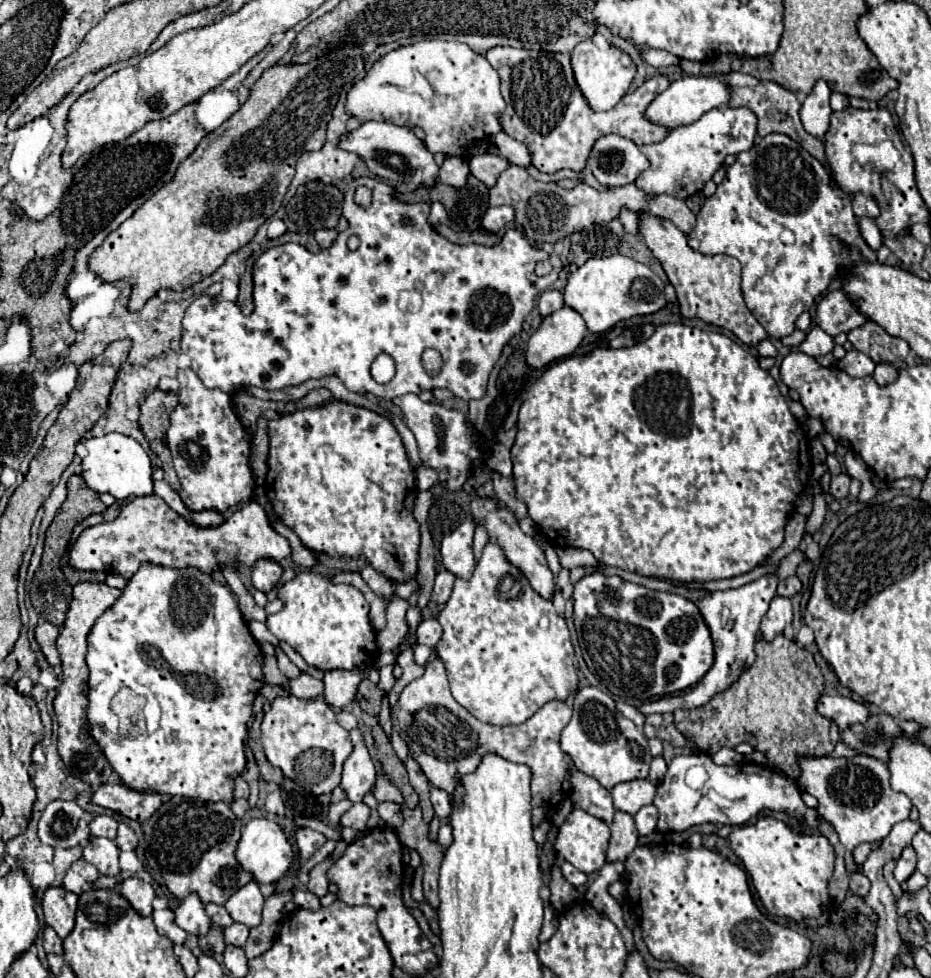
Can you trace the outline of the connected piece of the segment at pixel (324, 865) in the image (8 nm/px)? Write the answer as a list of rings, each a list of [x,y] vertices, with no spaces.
[[[336,841],[336,849],[322,861],[322,863],[318,863],[318,865],[314,865],[312,867],[312,871],[310,871],[310,881],[308,881],[308,891],[312,891],[314,895],[318,895],[318,897],[324,897],[326,893],[328,893],[328,879],[326,879],[326,871],[328,871],[328,867],[344,853],[344,849],[348,847],[348,843],[344,843],[344,841]]]

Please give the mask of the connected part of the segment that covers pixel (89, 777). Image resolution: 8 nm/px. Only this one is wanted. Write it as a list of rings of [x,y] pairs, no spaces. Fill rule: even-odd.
[[[78,583],[74,587],[74,599],[70,603],[70,609],[66,613],[66,621],[60,629],[60,635],[56,639],[56,649],[62,659],[62,673],[60,689],[54,699],[54,713],[58,721],[58,753],[66,765],[66,771],[90,787],[98,787],[106,783],[106,779],[112,773],[112,767],[108,767],[108,761],[104,759],[100,747],[96,747],[96,741],[92,739],[88,731],[88,719],[86,719],[86,695],[88,695],[88,665],[86,665],[86,637],[96,623],[96,619],[116,603],[116,599],[122,595],[120,589],[112,589],[106,583]]]

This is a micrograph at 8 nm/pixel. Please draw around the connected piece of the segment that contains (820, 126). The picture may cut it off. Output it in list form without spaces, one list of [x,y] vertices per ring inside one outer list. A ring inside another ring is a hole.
[[[818,81],[812,89],[812,93],[804,99],[802,109],[800,109],[800,119],[804,129],[822,139],[826,129],[828,129],[828,119],[830,119],[830,87],[826,81]]]

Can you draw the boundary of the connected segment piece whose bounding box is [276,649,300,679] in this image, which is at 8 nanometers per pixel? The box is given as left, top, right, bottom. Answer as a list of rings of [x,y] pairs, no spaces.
[[[276,649],[276,659],[278,659],[278,667],[280,671],[288,677],[288,679],[296,679],[300,675],[300,669],[286,657],[286,653],[282,649]]]

